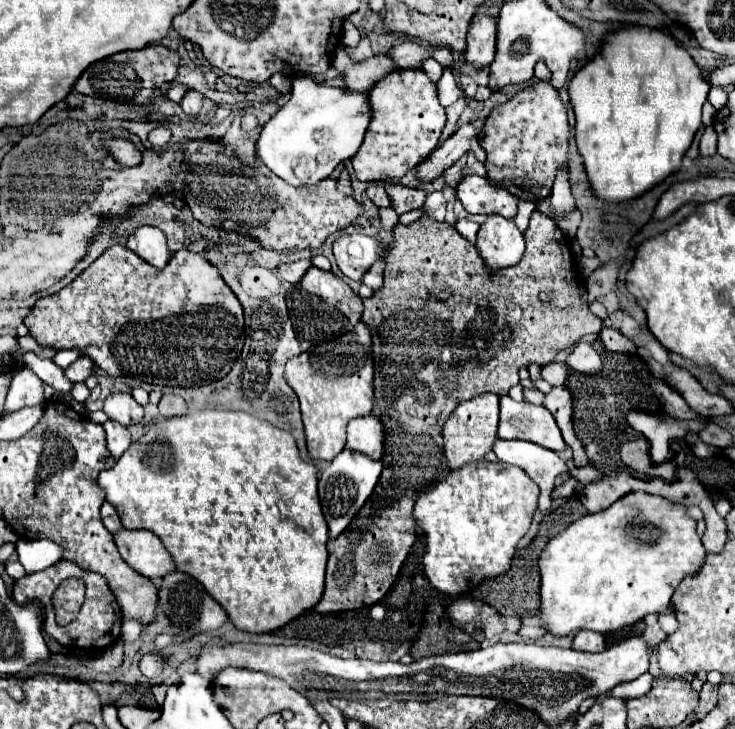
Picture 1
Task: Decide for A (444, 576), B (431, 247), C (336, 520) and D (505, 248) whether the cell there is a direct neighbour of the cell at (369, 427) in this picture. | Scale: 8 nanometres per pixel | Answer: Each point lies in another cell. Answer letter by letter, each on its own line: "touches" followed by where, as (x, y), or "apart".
A: apart
B: touches (382, 434)
C: touches (362, 453)
D: apart

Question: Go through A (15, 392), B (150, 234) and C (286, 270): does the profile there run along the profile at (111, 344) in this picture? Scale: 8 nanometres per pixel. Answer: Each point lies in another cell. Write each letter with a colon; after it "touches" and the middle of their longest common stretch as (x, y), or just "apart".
A: apart
B: touches (146, 261)
C: apart

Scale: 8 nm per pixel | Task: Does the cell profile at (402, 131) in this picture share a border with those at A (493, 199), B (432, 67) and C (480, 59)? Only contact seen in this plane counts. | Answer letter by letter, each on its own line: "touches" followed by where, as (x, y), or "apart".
A: apart
B: touches (427, 75)
C: apart

